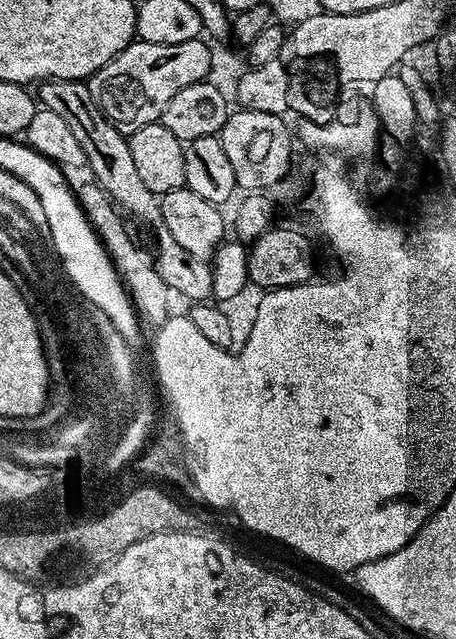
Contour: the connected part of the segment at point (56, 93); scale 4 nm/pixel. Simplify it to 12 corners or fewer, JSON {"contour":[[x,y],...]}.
{"contour":[[84,81],[39,82],[86,169],[125,214],[152,228],[162,283],[188,303],[214,290],[212,266],[174,243],[128,137]]}

